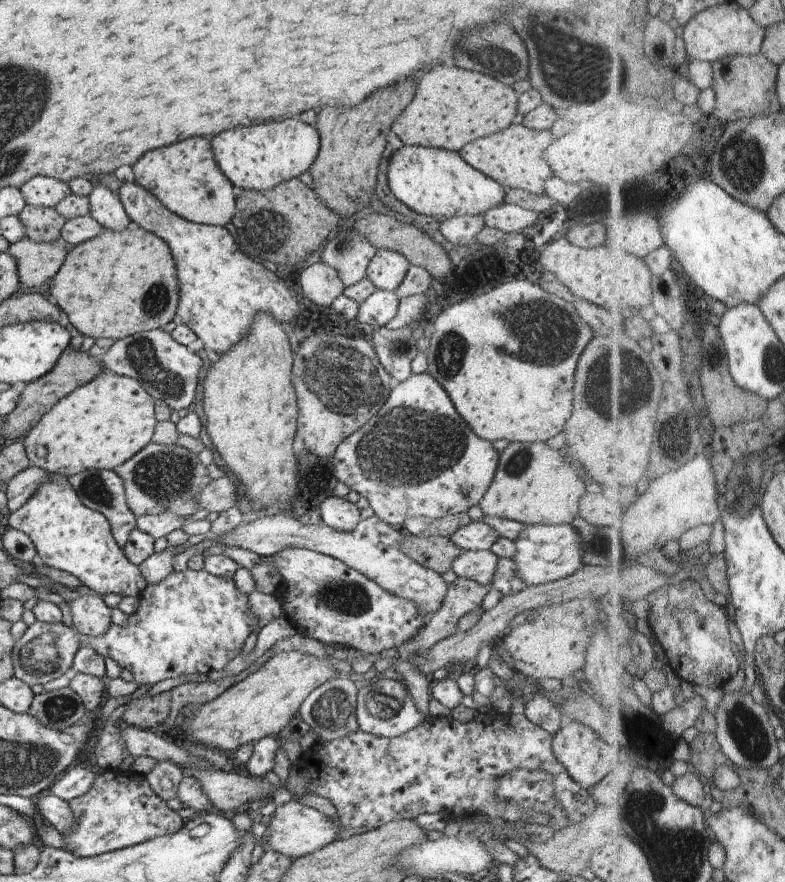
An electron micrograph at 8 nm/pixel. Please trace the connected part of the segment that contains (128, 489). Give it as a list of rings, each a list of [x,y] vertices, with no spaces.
[[[150,442],[113,471],[124,480],[126,504],[137,517],[161,512],[182,514],[184,504],[194,500],[198,504],[202,490],[213,481],[206,468],[198,455],[177,443],[166,445]]]

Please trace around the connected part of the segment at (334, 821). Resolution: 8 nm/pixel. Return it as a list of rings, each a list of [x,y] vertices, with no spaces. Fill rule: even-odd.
[[[295,799],[276,806],[276,811],[267,821],[267,828],[260,843],[266,851],[279,852],[291,859],[310,854],[324,846],[328,846],[341,830],[337,817],[328,816],[313,807],[308,807]]]

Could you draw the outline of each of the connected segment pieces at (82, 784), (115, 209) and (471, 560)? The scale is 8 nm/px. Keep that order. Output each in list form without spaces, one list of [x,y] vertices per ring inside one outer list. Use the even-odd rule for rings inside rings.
[[[76,766],[76,768],[70,768],[63,775],[61,775],[57,781],[48,789],[47,793],[56,795],[58,798],[70,802],[76,797],[86,794],[94,780],[96,775],[93,771],[87,770]]]
[[[96,186],[89,196],[90,216],[104,229],[122,232],[132,225],[118,194],[105,186]]]
[[[490,549],[462,551],[454,560],[452,570],[460,578],[472,579],[481,585],[488,585],[496,572],[498,559]]]

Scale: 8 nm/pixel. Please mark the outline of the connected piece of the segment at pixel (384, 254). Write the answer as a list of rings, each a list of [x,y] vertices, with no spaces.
[[[386,248],[377,249],[368,265],[366,277],[377,289],[392,292],[398,288],[410,265],[406,257],[399,252]]]

